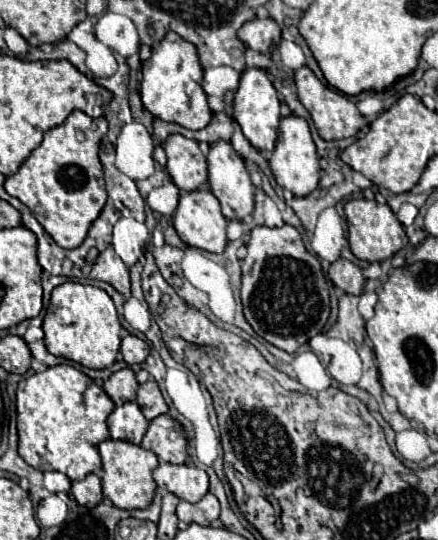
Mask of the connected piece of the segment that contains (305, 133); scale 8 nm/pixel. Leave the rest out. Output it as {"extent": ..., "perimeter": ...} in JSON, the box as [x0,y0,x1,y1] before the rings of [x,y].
{"extent":[269,115,321,197],"perimeter":[[[289,115],[281,119],[279,137],[275,143],[273,157],[269,159],[269,165],[271,165],[277,185],[281,185],[283,189],[289,189],[297,197],[309,195],[319,185],[319,173],[321,173],[319,155],[317,155],[317,147],[313,143],[313,137],[311,137],[311,131],[305,119],[297,115]]]}

